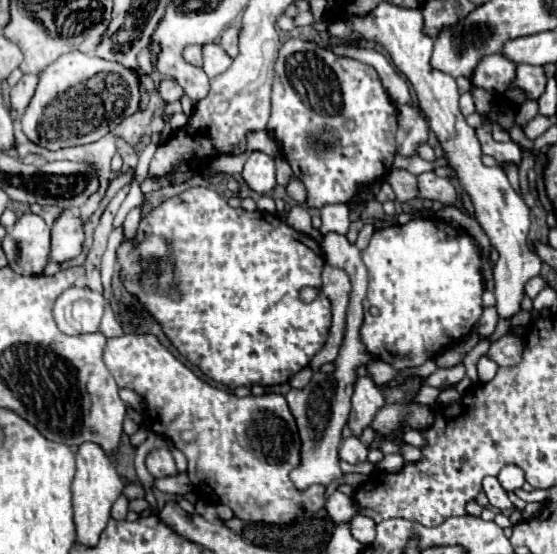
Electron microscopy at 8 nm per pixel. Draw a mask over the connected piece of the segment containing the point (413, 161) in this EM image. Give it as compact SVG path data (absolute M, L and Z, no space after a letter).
M444 155L434 162L426 162L426 160L422 160L420 156L410 156L410 158L396 156L396 158L394 158L394 168L404 168L404 170L416 174L416 176L422 174L422 172L430 172L430 170L434 170L434 168L438 168L438 166L445 166L447 164L447 158Z

